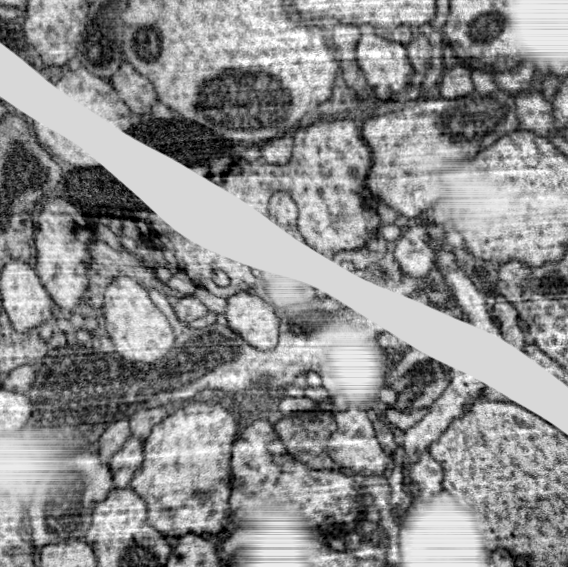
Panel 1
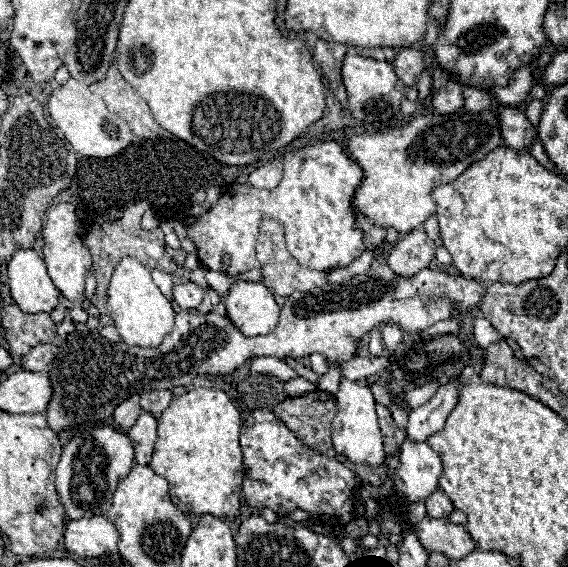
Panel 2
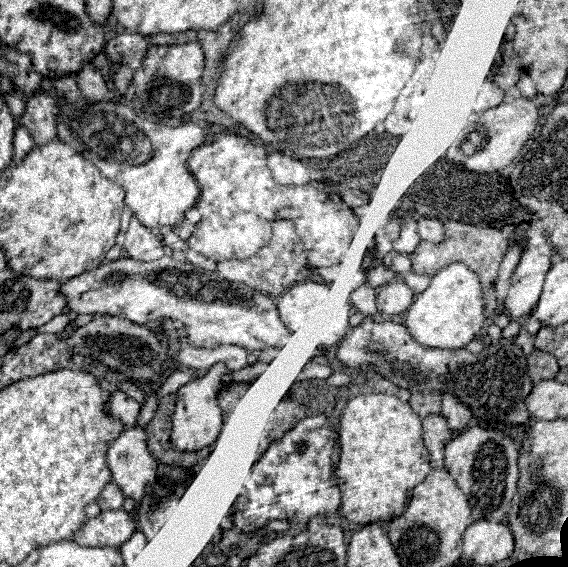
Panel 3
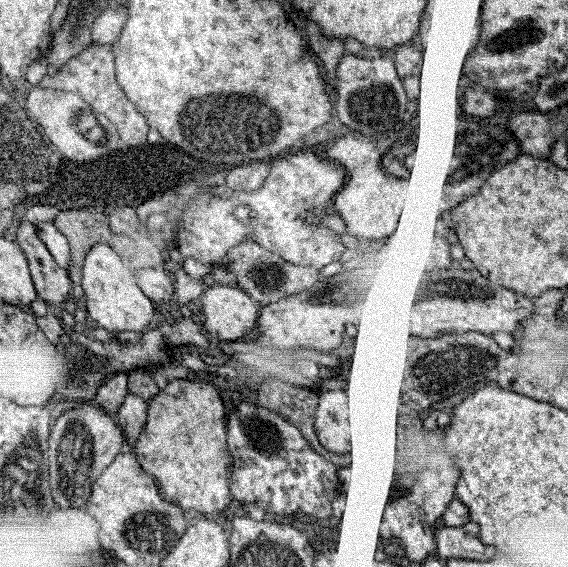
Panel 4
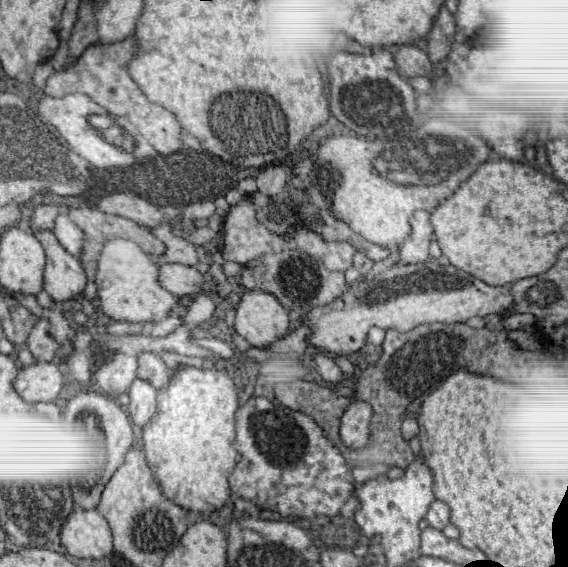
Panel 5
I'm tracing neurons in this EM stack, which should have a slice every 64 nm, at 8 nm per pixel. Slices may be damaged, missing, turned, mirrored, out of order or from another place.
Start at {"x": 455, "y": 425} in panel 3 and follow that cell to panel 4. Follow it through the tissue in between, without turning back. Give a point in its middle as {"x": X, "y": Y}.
{"x": 110, "y": 392}

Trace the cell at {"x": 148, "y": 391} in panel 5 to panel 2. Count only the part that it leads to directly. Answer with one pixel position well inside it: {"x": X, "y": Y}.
{"x": 145, "y": 432}

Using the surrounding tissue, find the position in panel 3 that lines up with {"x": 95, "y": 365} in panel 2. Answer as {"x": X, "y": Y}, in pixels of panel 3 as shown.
{"x": 491, "y": 376}

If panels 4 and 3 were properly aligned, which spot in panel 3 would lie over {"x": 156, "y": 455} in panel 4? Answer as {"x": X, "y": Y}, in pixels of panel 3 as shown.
{"x": 412, "y": 464}

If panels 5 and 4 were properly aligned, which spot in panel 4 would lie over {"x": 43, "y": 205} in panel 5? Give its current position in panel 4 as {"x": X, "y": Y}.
{"x": 26, "y": 210}

